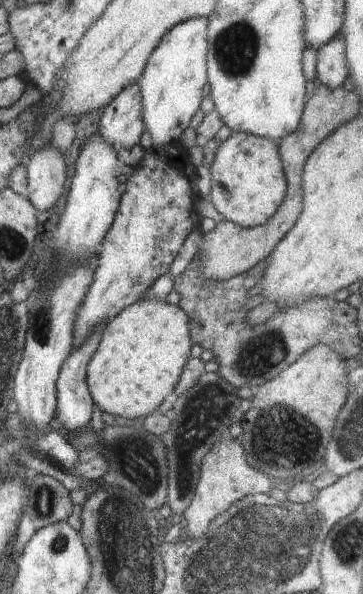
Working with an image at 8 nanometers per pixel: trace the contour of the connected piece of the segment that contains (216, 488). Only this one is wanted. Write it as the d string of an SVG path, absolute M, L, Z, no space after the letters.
M229 435L220 438L208 450L208 454L202 458L199 471L200 478L196 486L194 498L190 506L183 512L185 518L183 523L187 525L188 539L200 538L202 534L206 534L209 522L212 522L213 518L217 518L219 514L230 508L234 502L239 501L246 495L264 492L264 482L266 482L266 495L274 487L264 472L252 468L246 462L241 440Z

